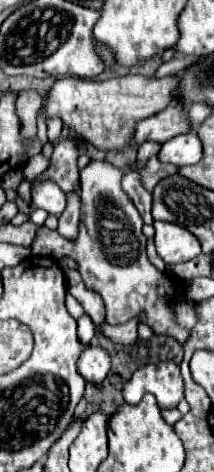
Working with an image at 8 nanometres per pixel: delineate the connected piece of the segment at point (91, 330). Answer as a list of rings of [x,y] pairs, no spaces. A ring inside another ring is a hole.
[[[89,315],[79,317],[79,319],[77,319],[77,325],[79,325],[79,329],[77,329],[79,339],[81,339],[83,343],[89,343],[89,341],[93,339],[93,335],[95,335],[95,325],[93,325],[93,321],[89,321]]]

